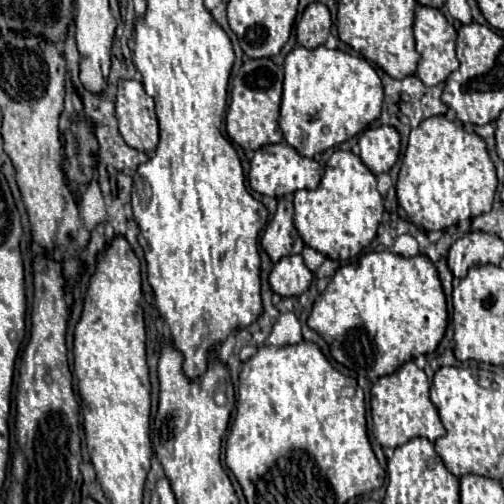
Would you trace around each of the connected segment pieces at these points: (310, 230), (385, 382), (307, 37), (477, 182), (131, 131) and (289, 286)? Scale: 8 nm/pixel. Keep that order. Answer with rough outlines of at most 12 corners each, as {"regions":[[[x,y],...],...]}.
{"regions":[[[331,154],[295,192],[303,242],[339,262],[371,244],[385,212],[359,156]],[[415,362],[371,388],[373,436],[397,448],[445,434]],[[311,2],[297,24],[297,42],[317,48],[331,30],[329,8]],[[445,116],[411,130],[397,200],[417,228],[489,212],[495,166]],[[119,80],[115,114],[123,140],[151,154],[159,142],[153,98]],[[301,254],[281,258],[269,274],[273,292],[301,296],[313,274]]]}

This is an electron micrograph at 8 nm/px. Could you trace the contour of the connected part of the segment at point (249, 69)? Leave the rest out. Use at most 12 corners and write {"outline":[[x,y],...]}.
{"outline":[[239,68],[225,128],[243,150],[281,142],[283,68]]}

